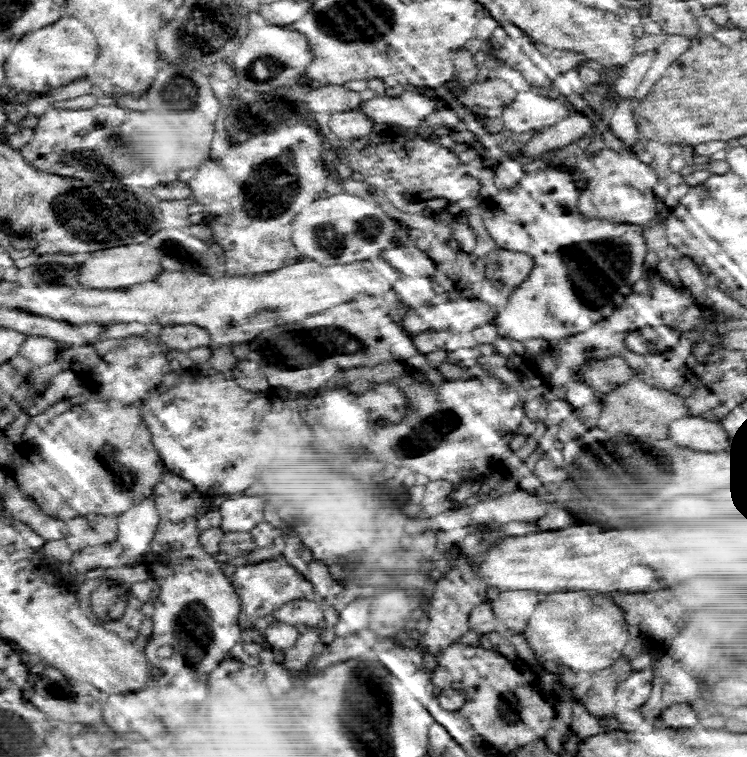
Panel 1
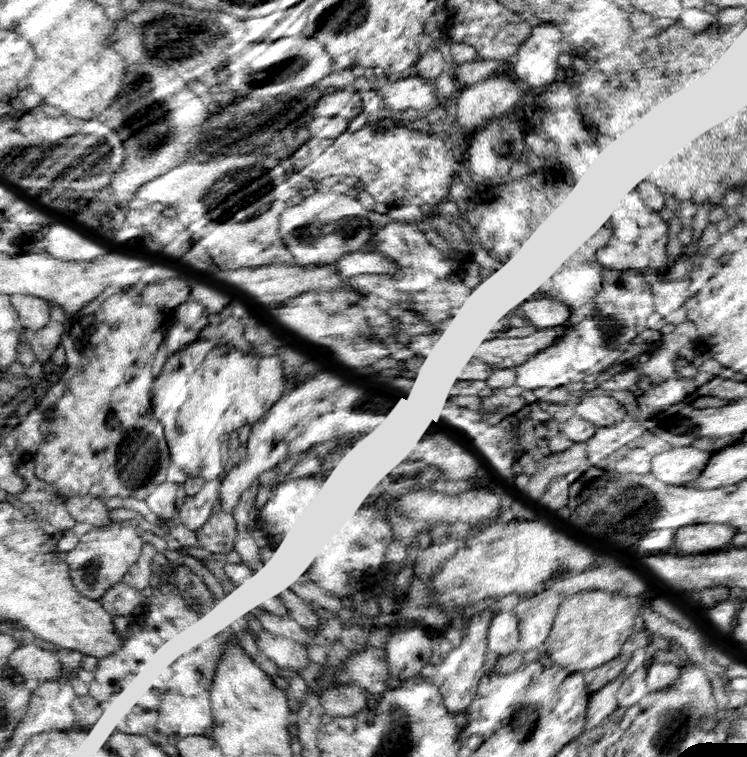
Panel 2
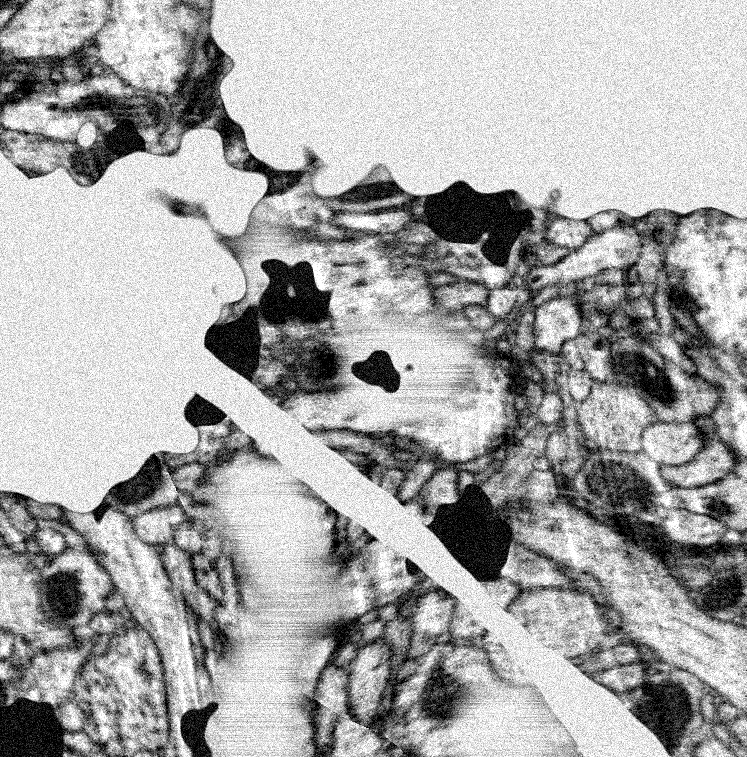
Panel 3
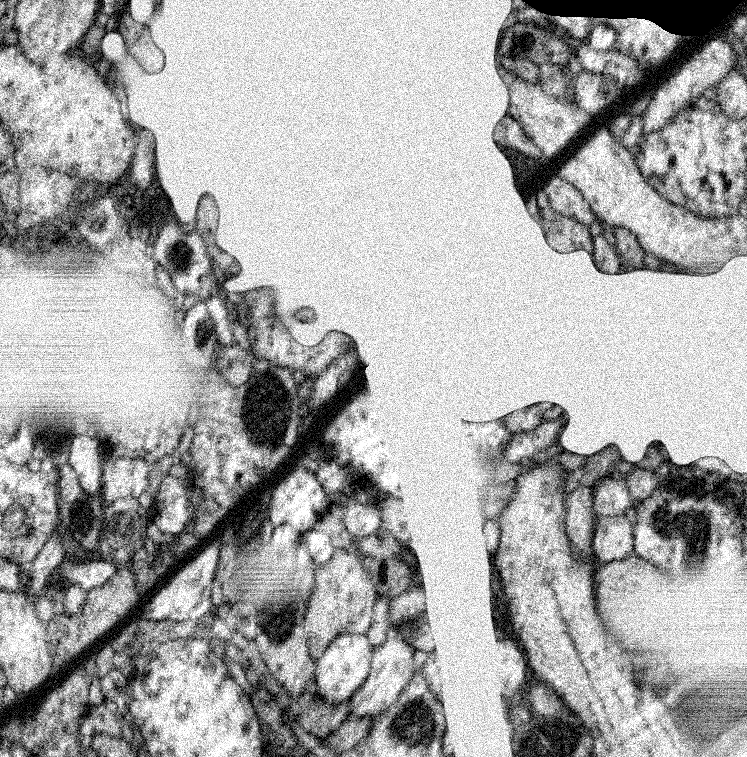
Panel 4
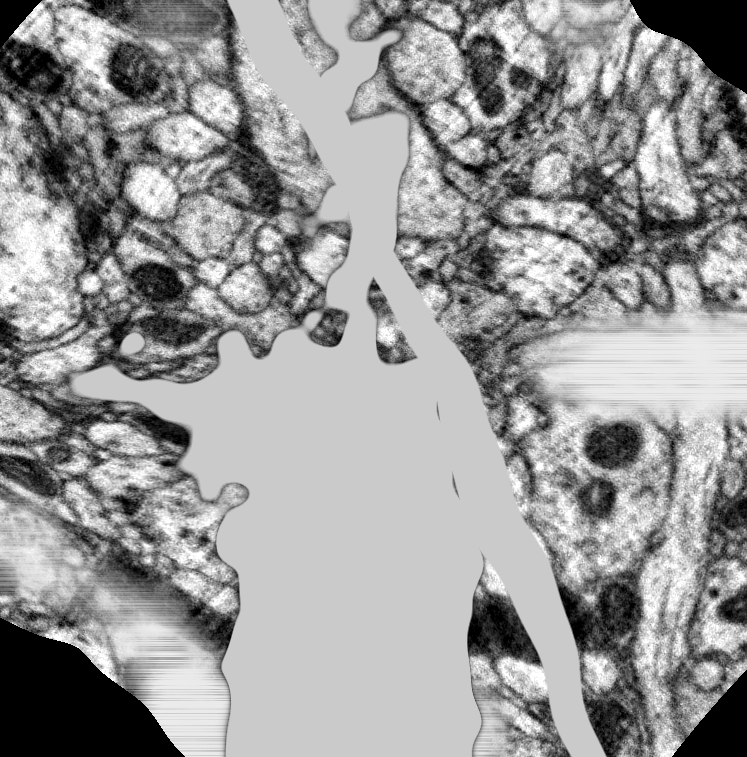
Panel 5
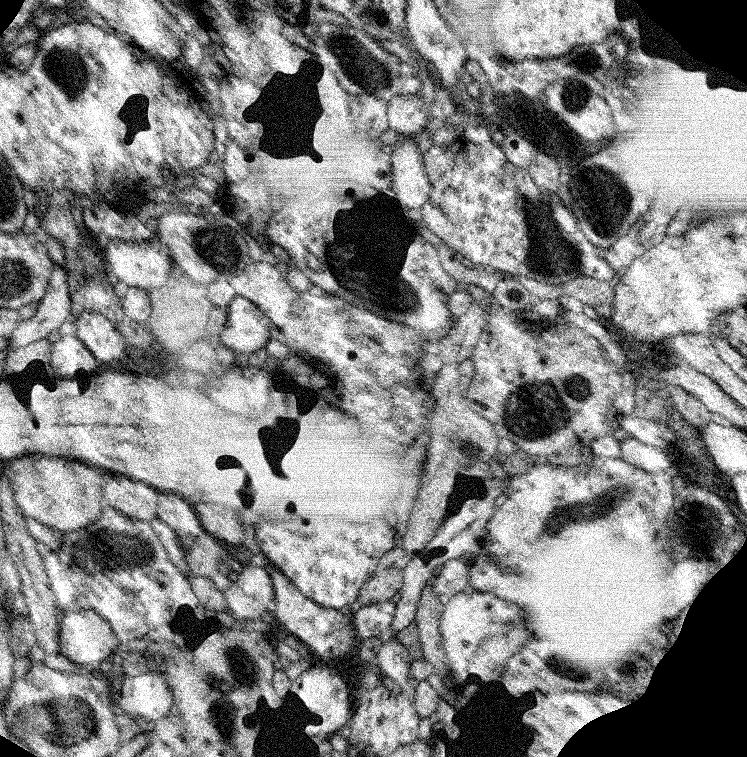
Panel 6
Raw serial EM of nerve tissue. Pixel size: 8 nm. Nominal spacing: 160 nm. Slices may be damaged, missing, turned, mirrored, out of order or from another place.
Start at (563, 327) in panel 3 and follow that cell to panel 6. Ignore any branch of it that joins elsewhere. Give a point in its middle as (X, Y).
(245, 329)

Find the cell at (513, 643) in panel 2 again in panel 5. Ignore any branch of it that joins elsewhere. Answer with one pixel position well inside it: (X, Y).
(470, 150)

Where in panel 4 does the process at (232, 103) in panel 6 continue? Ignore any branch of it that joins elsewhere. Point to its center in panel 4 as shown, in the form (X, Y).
(185, 592)

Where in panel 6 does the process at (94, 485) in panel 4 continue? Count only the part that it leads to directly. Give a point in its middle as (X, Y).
(406, 113)

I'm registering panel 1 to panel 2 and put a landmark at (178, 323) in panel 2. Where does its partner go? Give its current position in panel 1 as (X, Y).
(185, 364)

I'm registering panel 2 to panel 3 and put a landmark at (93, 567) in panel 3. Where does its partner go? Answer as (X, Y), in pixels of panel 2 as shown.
(114, 552)

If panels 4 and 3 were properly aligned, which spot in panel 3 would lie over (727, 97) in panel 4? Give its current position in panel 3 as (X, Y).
(74, 701)

